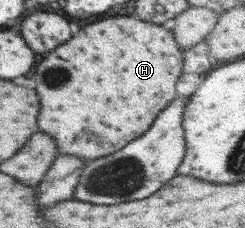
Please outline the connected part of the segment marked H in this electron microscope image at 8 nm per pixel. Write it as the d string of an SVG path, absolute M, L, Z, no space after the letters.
M109 17L85 25L67 43L55 47L35 67L33 81L39 97L37 129L55 141L59 155L75 155L94 160L113 154L127 141L149 129L155 115L177 97L175 82L183 69L183 50L177 47L173 35L159 25L143 23L133 17Z

